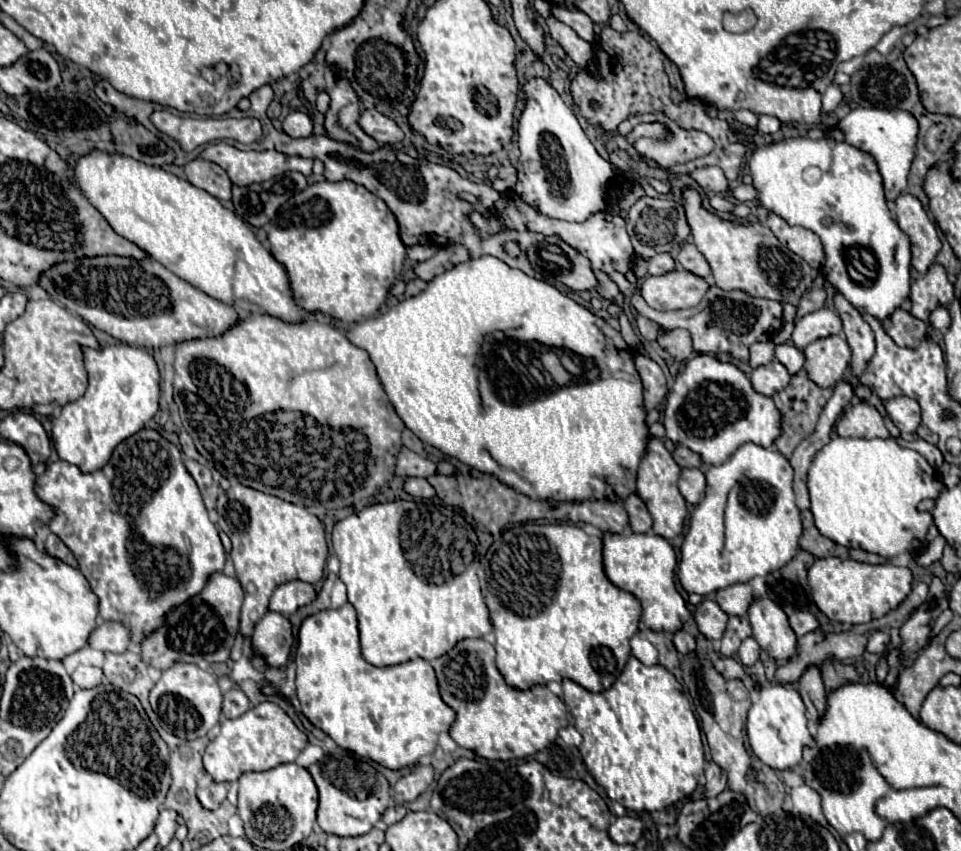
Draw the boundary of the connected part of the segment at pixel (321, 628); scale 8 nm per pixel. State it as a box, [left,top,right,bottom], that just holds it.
[295,602,455,770]

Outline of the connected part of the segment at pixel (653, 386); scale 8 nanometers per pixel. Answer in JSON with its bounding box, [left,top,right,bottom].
[635,354,667,410]

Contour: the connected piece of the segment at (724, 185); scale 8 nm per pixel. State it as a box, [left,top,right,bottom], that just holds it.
[691,166,729,194]

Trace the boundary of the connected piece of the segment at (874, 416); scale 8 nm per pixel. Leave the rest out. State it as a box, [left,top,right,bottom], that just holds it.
[837,402,889,438]

